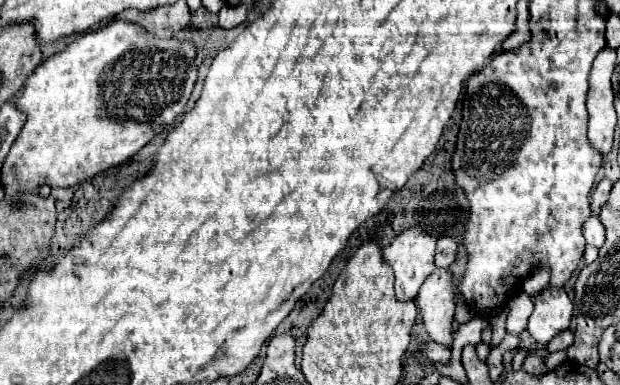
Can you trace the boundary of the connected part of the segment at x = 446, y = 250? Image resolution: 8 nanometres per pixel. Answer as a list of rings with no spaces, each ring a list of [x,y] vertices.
[[[440,236],[440,238],[438,238],[438,246],[436,246],[434,264],[436,264],[438,268],[448,268],[448,266],[456,260],[456,252],[458,252],[456,240],[450,238],[450,236]]]

